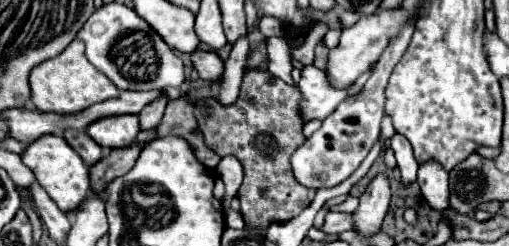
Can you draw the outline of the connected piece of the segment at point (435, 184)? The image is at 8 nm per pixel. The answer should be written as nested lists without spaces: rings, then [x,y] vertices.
[[[426,160],[418,168],[418,180],[426,204],[434,210],[448,206],[448,172],[436,160]]]

